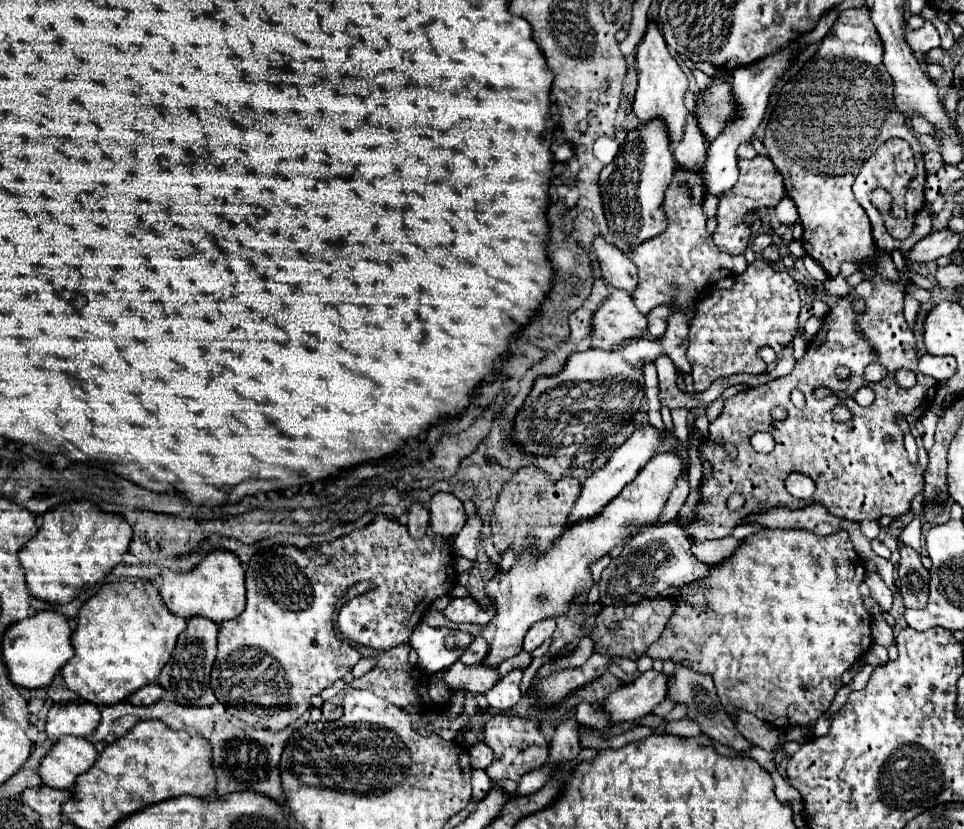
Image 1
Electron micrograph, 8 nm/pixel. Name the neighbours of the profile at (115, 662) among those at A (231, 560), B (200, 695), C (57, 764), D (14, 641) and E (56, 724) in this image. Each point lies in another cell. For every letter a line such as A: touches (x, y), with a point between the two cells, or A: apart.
A: touches (166, 605)
B: touches (172, 651)
C: apart
D: touches (73, 649)
E: touches (90, 702)

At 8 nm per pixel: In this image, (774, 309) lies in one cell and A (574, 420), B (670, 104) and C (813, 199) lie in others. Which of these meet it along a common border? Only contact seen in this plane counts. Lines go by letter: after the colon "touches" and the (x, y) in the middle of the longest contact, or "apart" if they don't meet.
A: touches (687, 348)
B: apart
C: apart

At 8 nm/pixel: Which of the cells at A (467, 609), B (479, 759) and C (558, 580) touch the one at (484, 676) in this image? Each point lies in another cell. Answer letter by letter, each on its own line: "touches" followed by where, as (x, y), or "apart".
A: apart
B: apart
C: touches (489, 664)

